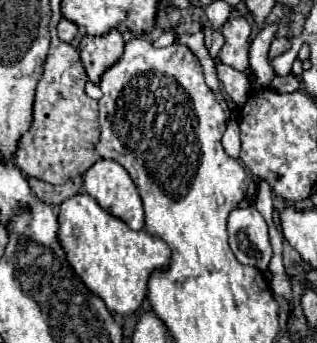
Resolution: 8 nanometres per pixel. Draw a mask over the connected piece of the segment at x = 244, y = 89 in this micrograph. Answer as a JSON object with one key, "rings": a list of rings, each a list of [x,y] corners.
{"rings":[[[220,62],[220,64],[216,64],[216,76],[218,76],[220,82],[224,82],[226,94],[228,94],[238,106],[246,104],[248,94],[250,94],[250,90],[252,90],[246,74],[242,74],[242,72],[230,68],[228,64]]]}

